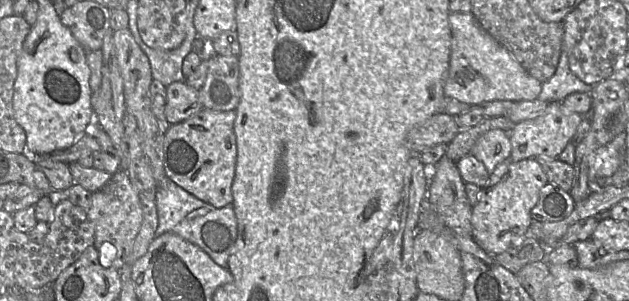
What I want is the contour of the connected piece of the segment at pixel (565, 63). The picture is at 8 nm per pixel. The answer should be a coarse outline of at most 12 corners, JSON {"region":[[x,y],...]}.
{"region":[[561,51],[554,75],[538,99],[561,103],[569,94],[590,93],[595,85],[572,73]]}

